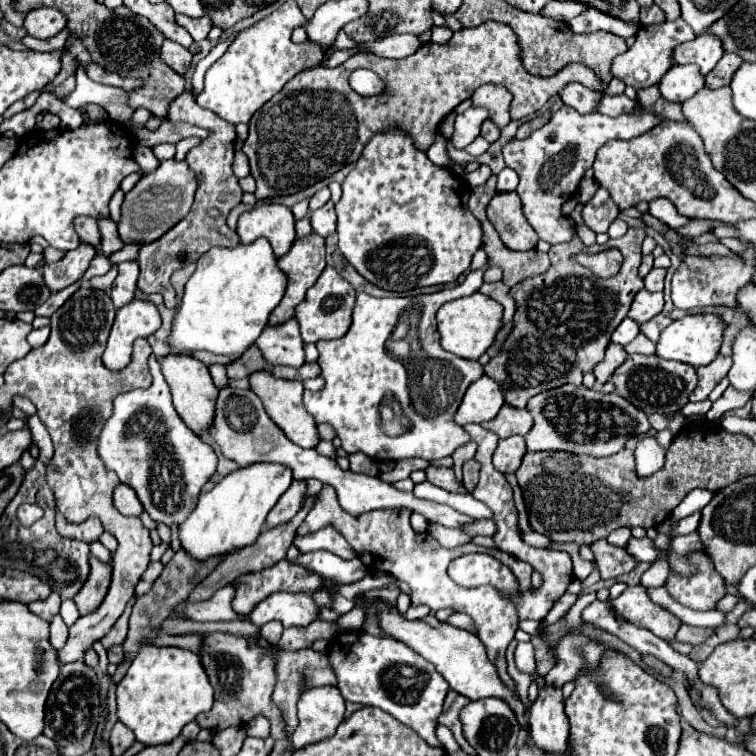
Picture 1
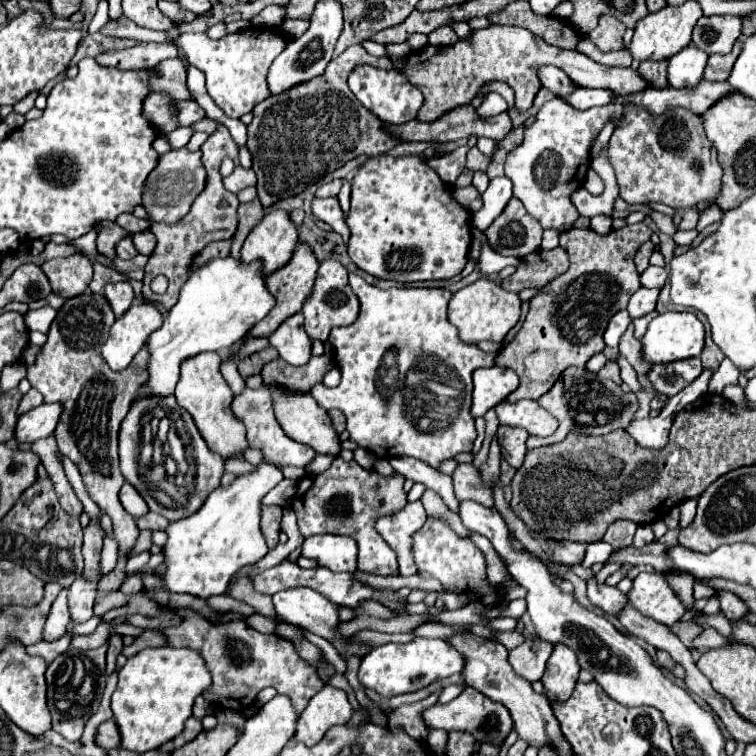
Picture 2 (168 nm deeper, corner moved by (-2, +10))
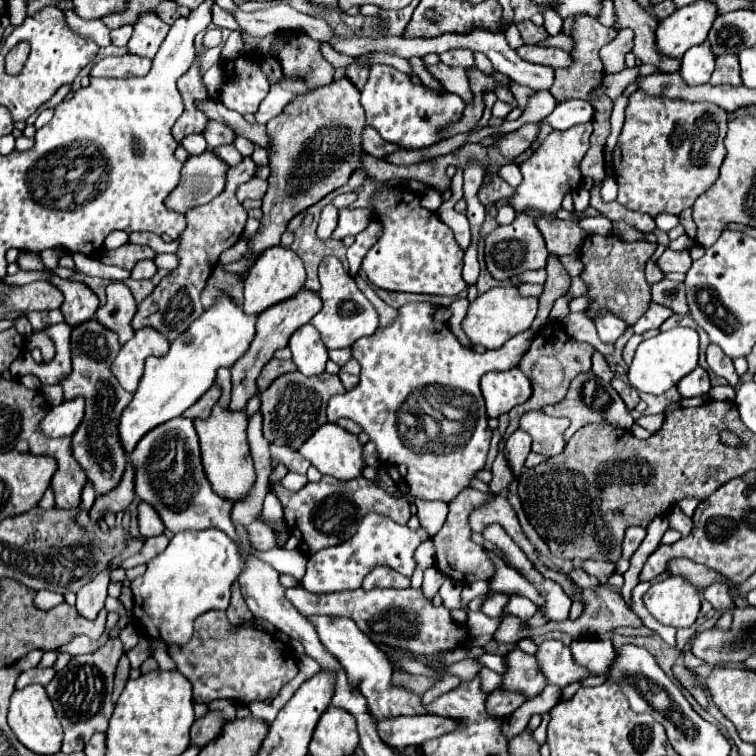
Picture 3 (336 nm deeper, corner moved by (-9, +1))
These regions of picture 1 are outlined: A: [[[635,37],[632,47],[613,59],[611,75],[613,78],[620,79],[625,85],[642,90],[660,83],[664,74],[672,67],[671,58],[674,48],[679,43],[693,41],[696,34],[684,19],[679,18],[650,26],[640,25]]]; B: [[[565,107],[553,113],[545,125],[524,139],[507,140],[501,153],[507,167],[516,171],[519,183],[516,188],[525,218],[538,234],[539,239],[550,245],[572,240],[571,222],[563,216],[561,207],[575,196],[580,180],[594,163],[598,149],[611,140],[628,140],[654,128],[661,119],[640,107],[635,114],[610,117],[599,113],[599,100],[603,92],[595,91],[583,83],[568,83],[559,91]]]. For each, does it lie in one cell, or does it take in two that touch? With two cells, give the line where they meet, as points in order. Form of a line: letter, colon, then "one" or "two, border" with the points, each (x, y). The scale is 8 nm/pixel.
A: one
B: two, border (566, 106), (569, 105), (582, 114), (598, 112)

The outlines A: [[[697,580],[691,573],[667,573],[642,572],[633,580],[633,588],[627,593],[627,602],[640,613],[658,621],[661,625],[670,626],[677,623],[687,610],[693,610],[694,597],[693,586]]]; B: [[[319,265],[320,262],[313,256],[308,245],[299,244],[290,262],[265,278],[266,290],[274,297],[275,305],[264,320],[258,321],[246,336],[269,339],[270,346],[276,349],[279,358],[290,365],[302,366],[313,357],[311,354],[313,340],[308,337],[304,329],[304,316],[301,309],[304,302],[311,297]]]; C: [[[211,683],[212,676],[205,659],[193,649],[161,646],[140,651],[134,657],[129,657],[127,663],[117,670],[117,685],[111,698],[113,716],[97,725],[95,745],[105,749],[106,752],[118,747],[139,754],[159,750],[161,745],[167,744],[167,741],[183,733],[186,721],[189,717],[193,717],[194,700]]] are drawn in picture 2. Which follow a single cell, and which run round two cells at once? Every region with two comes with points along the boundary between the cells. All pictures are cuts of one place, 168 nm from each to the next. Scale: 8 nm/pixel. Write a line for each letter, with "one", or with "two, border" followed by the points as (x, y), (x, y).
A: two, border (665, 574), (664, 576), (669, 586), (686, 610)
B: two, border (300, 312), (288, 316), (267, 338)
C: two, border (112, 718), (119, 733), (119, 746)

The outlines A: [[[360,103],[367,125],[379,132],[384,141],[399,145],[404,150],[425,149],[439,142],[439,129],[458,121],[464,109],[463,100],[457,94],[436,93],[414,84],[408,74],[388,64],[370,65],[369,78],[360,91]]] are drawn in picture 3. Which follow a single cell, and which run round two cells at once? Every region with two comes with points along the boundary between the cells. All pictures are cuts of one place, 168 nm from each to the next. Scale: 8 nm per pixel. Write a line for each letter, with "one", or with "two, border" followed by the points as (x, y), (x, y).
A: one

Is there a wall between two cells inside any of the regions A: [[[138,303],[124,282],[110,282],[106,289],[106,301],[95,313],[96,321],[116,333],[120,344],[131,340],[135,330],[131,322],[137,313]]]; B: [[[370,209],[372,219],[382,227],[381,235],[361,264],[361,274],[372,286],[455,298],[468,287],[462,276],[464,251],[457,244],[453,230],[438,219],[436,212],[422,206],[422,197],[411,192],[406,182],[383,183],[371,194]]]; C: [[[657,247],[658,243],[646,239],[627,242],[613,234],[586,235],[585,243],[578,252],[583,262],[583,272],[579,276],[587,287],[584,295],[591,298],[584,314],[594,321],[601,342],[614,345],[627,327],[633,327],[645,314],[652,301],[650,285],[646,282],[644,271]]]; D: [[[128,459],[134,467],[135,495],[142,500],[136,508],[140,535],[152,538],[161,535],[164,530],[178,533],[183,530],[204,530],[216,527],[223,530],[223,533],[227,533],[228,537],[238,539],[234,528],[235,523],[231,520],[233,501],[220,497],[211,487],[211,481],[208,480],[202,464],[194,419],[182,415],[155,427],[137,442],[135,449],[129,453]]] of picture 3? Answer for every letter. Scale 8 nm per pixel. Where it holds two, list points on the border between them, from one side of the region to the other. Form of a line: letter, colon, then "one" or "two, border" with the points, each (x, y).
A: one
B: one
C: two, border (594, 321), (602, 311), (609, 311), (621, 317), (629, 325)
D: two, border (142, 501), (146, 501), (156, 511), (166, 529)

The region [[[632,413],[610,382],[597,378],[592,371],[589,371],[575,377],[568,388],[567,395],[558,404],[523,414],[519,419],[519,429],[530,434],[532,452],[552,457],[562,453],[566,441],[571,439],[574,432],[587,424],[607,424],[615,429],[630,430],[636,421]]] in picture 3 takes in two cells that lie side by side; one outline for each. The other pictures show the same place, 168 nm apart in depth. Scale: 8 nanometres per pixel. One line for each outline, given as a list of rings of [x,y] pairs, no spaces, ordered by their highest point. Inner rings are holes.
[[[592,371],[578,374],[561,402],[545,406],[542,411],[548,416],[565,417],[570,420],[569,428],[564,432],[565,441],[569,441],[574,432],[587,424],[607,424],[615,429],[630,430],[636,421],[632,416],[633,412],[627,409],[623,398],[619,396],[611,383],[597,378]]]
[[[533,410],[519,419],[519,429],[530,434],[532,452],[546,457],[557,456],[566,446],[564,432],[569,428],[570,420],[565,417],[553,417],[542,410]]]

